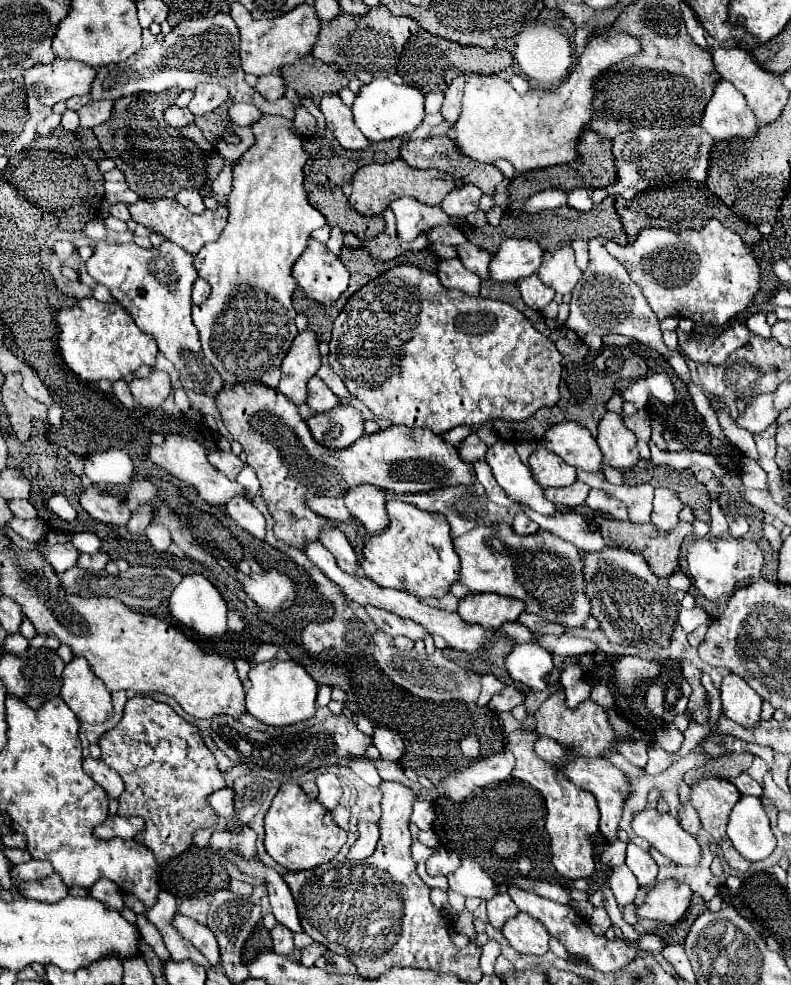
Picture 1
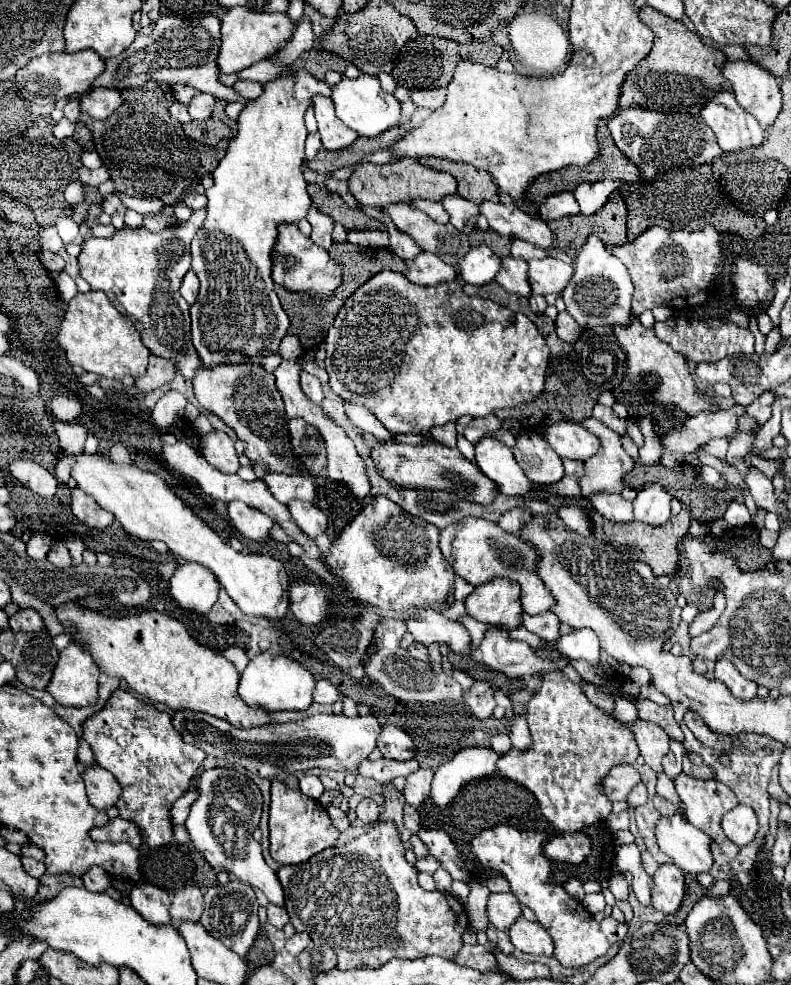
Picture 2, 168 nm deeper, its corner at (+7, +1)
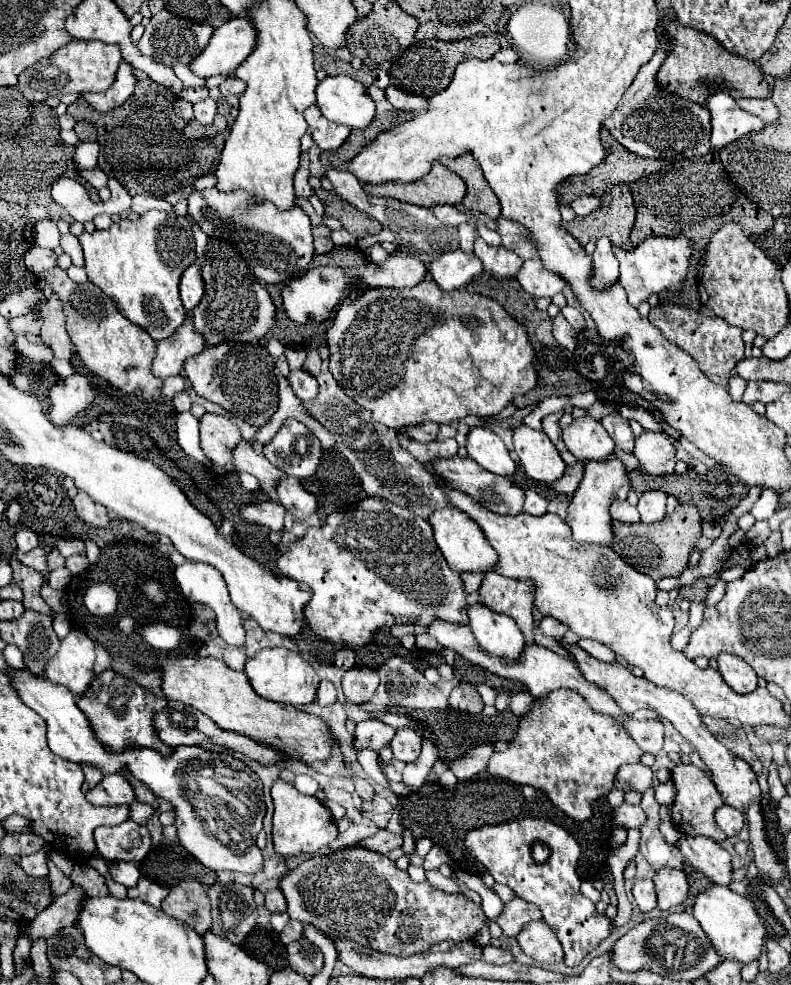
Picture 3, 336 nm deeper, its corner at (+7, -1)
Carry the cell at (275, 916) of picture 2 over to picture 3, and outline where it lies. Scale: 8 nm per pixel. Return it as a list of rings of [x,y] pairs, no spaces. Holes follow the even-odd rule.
[[[272,888],[266,892],[266,908],[270,912],[286,912],[286,898],[280,888]]]

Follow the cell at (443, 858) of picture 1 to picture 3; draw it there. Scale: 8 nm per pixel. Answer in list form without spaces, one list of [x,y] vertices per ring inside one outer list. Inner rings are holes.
[[[378,830],[374,836],[364,838],[364,840],[356,842],[356,844],[362,846],[362,848],[366,848],[366,850],[372,850],[372,852],[386,854],[386,852],[402,846],[402,836],[392,834],[392,832],[388,832],[388,830]]]

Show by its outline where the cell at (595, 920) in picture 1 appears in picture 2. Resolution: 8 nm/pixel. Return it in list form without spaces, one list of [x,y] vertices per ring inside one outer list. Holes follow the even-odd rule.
[[[598,892],[598,894],[586,894],[584,896],[584,900],[582,900],[582,904],[584,904],[584,908],[594,916],[594,914],[598,914],[598,912],[602,912],[604,910],[604,894],[602,892]]]

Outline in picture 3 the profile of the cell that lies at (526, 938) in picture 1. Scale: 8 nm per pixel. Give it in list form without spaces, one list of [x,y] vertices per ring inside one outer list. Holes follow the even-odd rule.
[[[530,922],[518,934],[518,944],[536,962],[542,964],[558,964],[564,960],[562,946],[554,934],[554,930],[546,922]]]

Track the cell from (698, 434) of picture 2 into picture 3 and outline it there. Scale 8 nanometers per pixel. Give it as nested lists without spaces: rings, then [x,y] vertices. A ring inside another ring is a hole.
[[[642,432],[636,438],[632,454],[638,458],[640,468],[652,476],[664,476],[674,472],[674,450],[672,440],[666,434],[658,432]]]

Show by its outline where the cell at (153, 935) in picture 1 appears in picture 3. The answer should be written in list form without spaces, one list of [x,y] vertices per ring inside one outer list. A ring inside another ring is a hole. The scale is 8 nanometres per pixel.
[[[107,873],[105,875],[107,886],[109,889],[109,893],[116,898],[124,899],[127,897],[127,888],[117,882],[115,882],[113,879],[111,879],[110,873]]]

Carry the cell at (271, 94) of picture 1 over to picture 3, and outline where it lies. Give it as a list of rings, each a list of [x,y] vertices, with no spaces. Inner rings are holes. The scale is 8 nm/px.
[[[228,76],[228,78],[220,84],[220,92],[222,92],[222,96],[240,96],[240,94],[244,92],[244,86],[246,86],[246,82],[242,82],[240,78]]]

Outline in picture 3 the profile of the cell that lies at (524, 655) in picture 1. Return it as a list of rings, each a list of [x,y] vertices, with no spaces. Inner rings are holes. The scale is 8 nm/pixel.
[[[476,602],[468,606],[468,618],[476,640],[490,654],[500,658],[518,658],[520,650],[524,650],[524,636],[510,616],[498,614]]]

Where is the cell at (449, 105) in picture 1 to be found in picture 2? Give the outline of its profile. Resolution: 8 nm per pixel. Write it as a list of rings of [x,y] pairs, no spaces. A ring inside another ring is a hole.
[[[434,88],[434,90],[416,90],[412,92],[412,102],[428,108],[428,110],[436,110],[444,104],[446,98],[446,88]]]

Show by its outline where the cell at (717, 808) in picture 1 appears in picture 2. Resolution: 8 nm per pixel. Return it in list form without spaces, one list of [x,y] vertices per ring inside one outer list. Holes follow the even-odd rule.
[[[680,774],[680,776],[674,780],[674,784],[676,784],[678,796],[680,796],[682,802],[684,802],[684,816],[686,816],[686,820],[688,820],[692,826],[700,828],[702,832],[706,832],[706,834],[720,846],[720,850],[722,850],[730,860],[736,860],[736,856],[738,856],[740,850],[736,848],[736,844],[732,844],[732,842],[724,836],[722,826],[720,826],[722,816],[724,816],[726,812],[730,812],[730,810],[738,804],[734,792],[732,792],[728,786],[724,786],[722,782],[718,782],[718,780],[698,780],[698,778],[692,778],[692,776],[686,776],[686,774]]]

